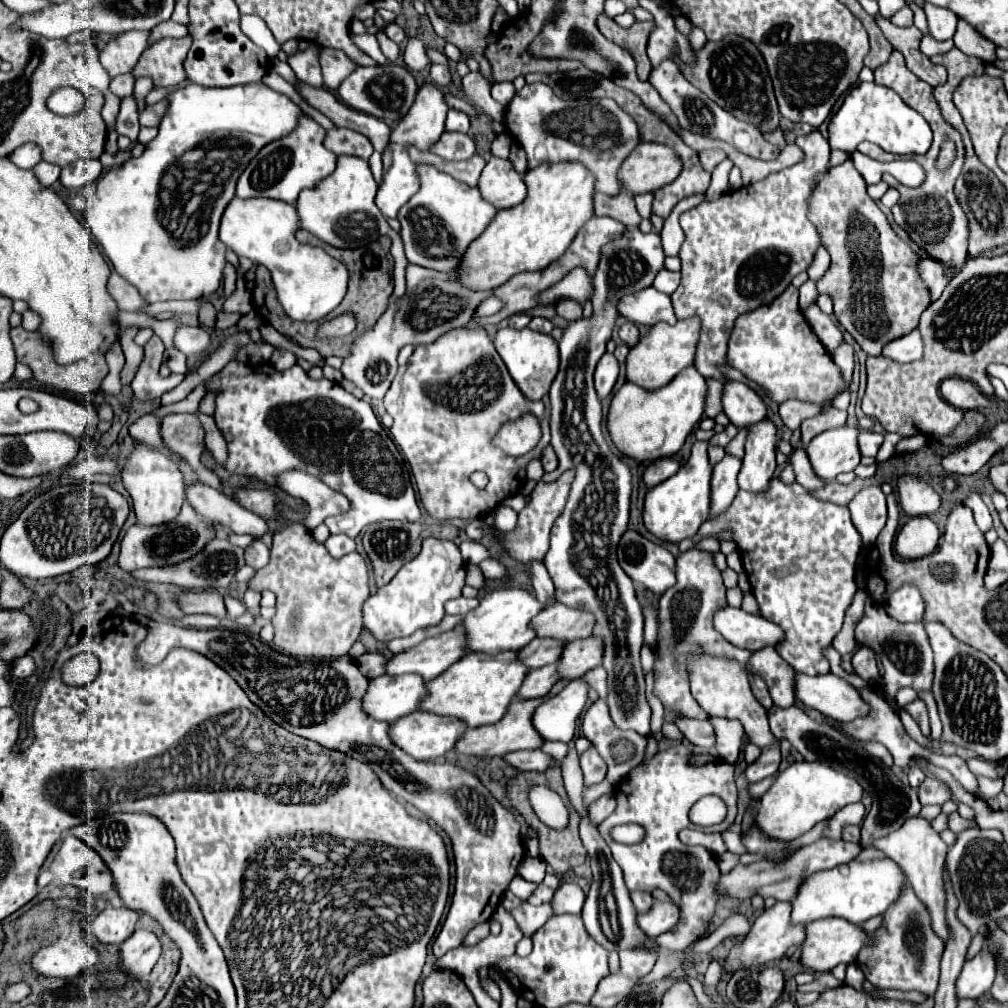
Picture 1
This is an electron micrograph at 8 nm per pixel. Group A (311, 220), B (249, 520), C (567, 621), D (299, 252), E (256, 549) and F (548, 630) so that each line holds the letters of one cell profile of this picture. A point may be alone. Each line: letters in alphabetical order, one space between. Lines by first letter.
A
B
C F
D
E

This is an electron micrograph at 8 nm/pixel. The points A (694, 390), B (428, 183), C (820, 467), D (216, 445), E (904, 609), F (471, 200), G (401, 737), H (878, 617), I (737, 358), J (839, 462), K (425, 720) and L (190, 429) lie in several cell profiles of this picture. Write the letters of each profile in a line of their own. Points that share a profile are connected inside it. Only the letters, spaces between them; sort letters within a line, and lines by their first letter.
A
B F
C J
D
E
G K
H
I
L

